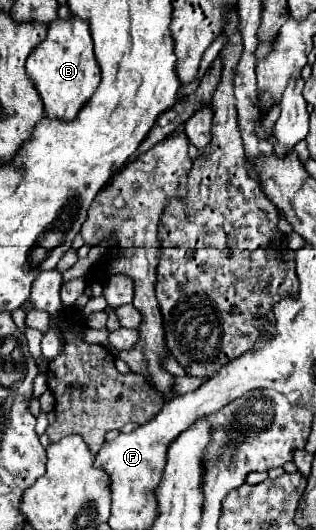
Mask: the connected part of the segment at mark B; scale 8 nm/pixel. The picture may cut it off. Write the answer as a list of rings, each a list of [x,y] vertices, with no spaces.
[[[78,16],[72,20],[56,20],[54,26],[48,28],[48,36],[42,44],[38,44],[26,60],[26,72],[38,90],[44,110],[48,118],[74,120],[82,106],[92,98],[100,84],[100,68],[96,64],[92,52],[92,36],[90,24]]]

